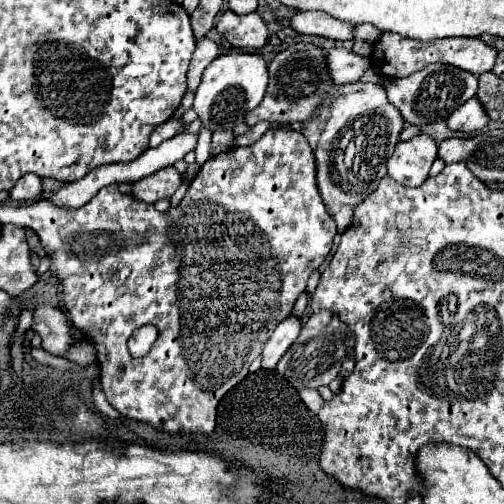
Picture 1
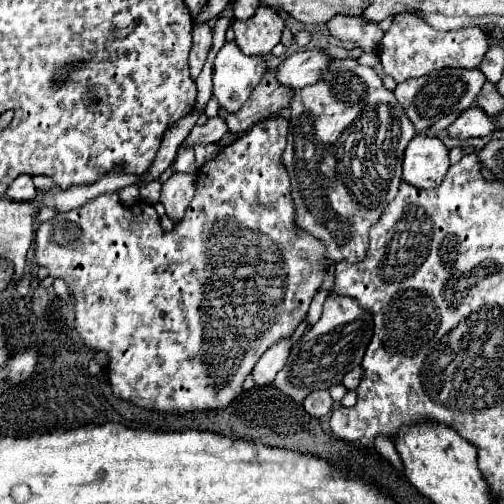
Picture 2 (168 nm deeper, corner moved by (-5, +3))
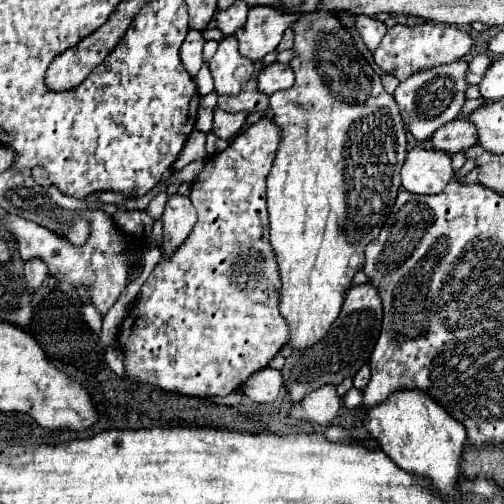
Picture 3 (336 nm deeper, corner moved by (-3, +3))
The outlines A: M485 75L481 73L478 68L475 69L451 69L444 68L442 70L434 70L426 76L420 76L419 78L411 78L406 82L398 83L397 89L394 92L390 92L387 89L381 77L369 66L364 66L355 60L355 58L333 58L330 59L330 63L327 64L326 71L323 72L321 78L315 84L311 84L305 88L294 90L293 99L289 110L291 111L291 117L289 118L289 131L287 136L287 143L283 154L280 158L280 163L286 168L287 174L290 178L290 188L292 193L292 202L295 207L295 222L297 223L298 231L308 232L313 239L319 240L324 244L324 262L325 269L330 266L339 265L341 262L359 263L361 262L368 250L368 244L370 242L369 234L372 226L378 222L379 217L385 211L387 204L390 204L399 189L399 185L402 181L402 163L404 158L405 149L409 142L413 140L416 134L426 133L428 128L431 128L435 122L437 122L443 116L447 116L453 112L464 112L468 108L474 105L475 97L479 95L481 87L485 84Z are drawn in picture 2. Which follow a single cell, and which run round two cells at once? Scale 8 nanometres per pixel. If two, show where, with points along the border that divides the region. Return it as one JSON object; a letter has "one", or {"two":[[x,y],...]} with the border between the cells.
{"A":{"two":[[394,92],[393,95],[396,101],[411,122],[416,133]]}}

